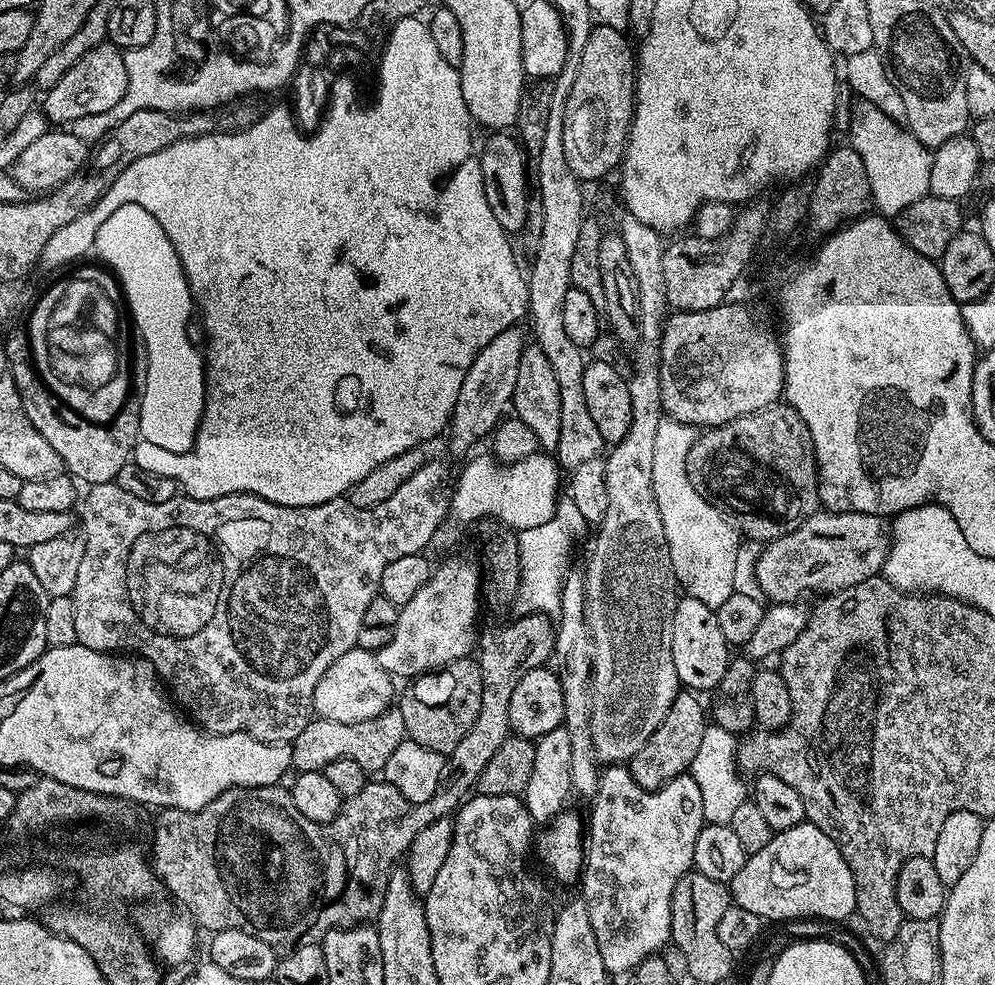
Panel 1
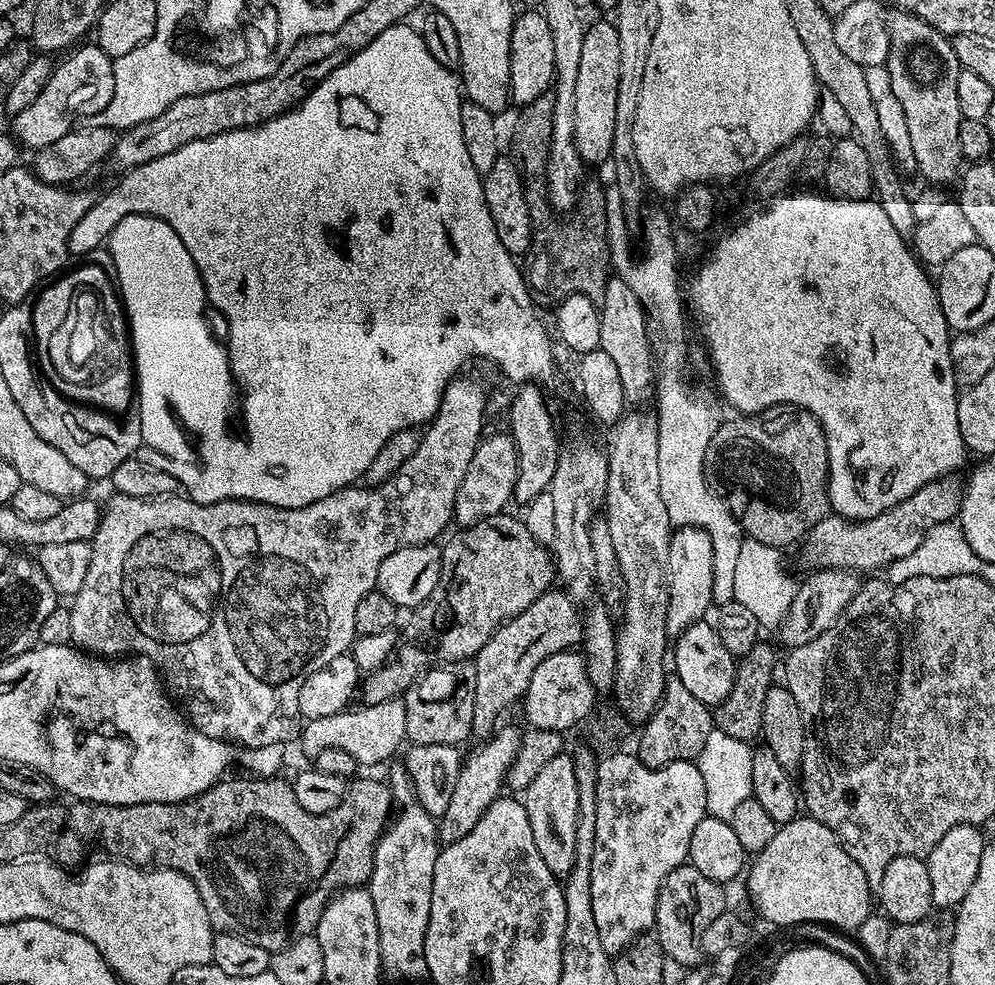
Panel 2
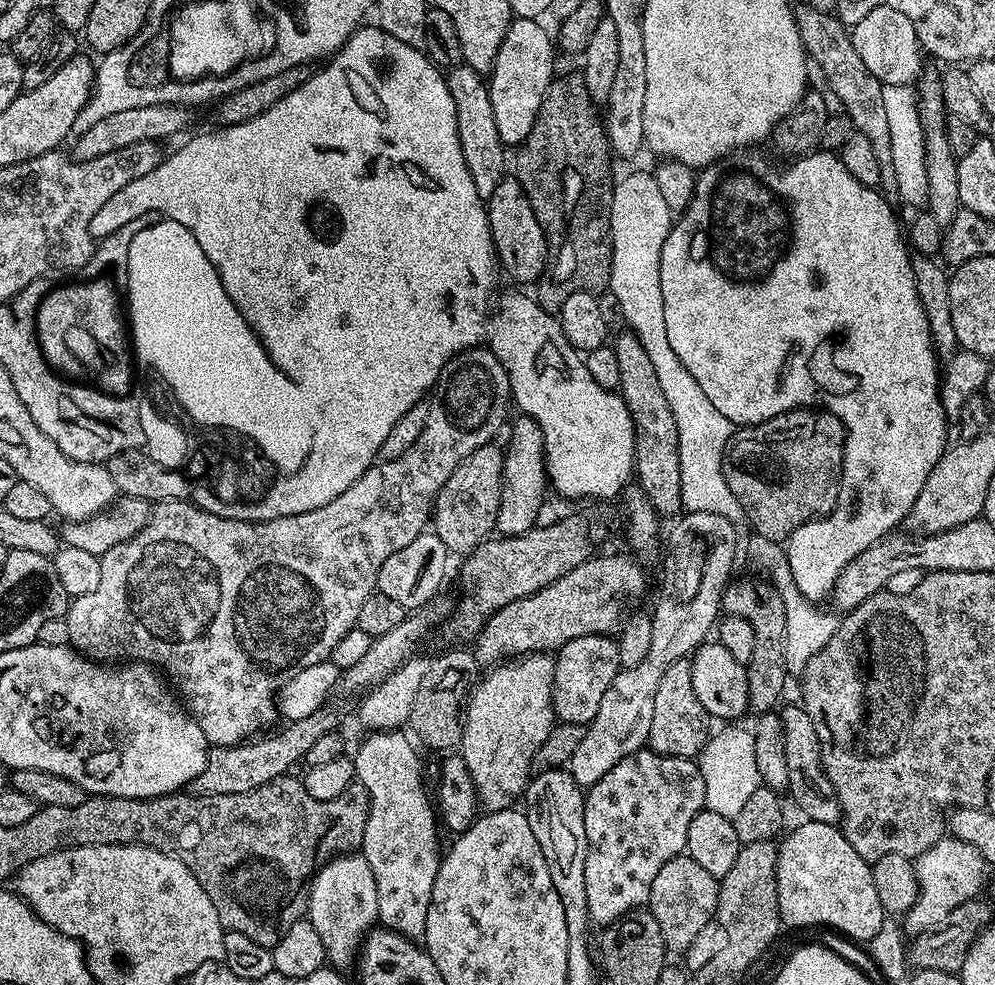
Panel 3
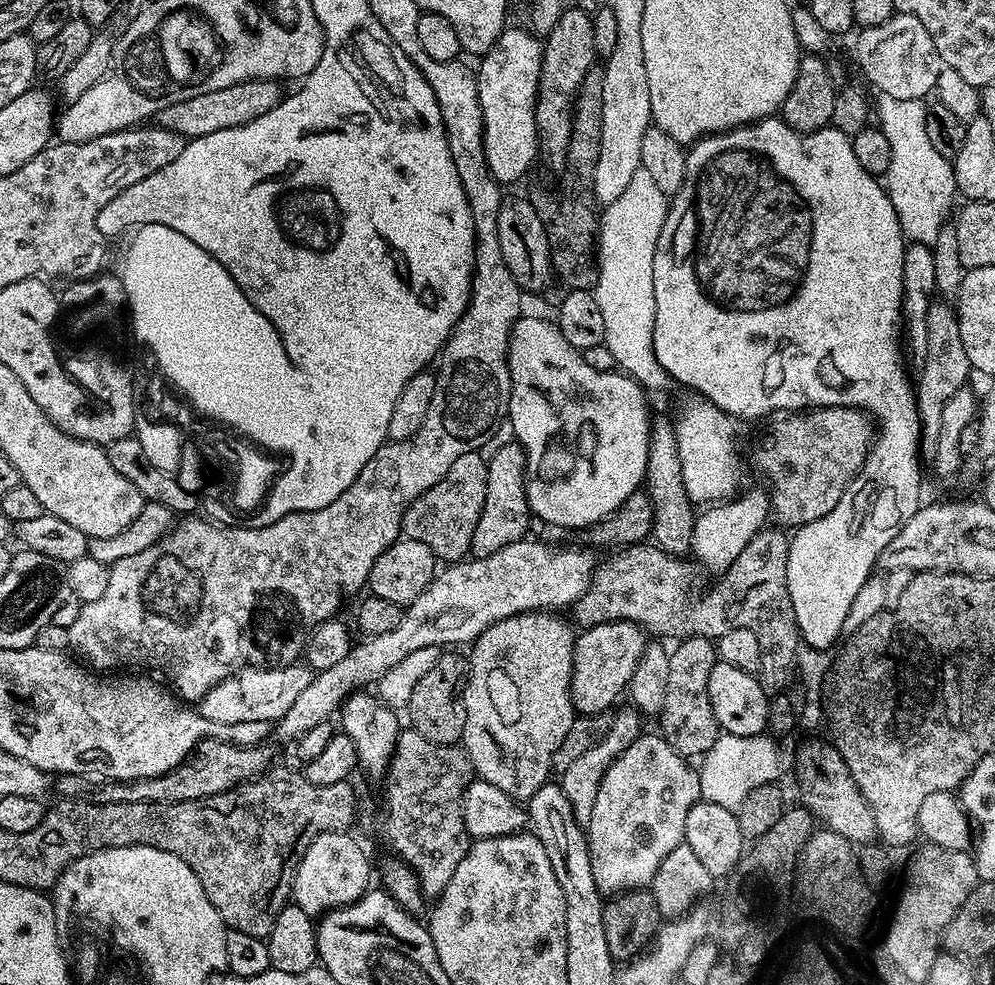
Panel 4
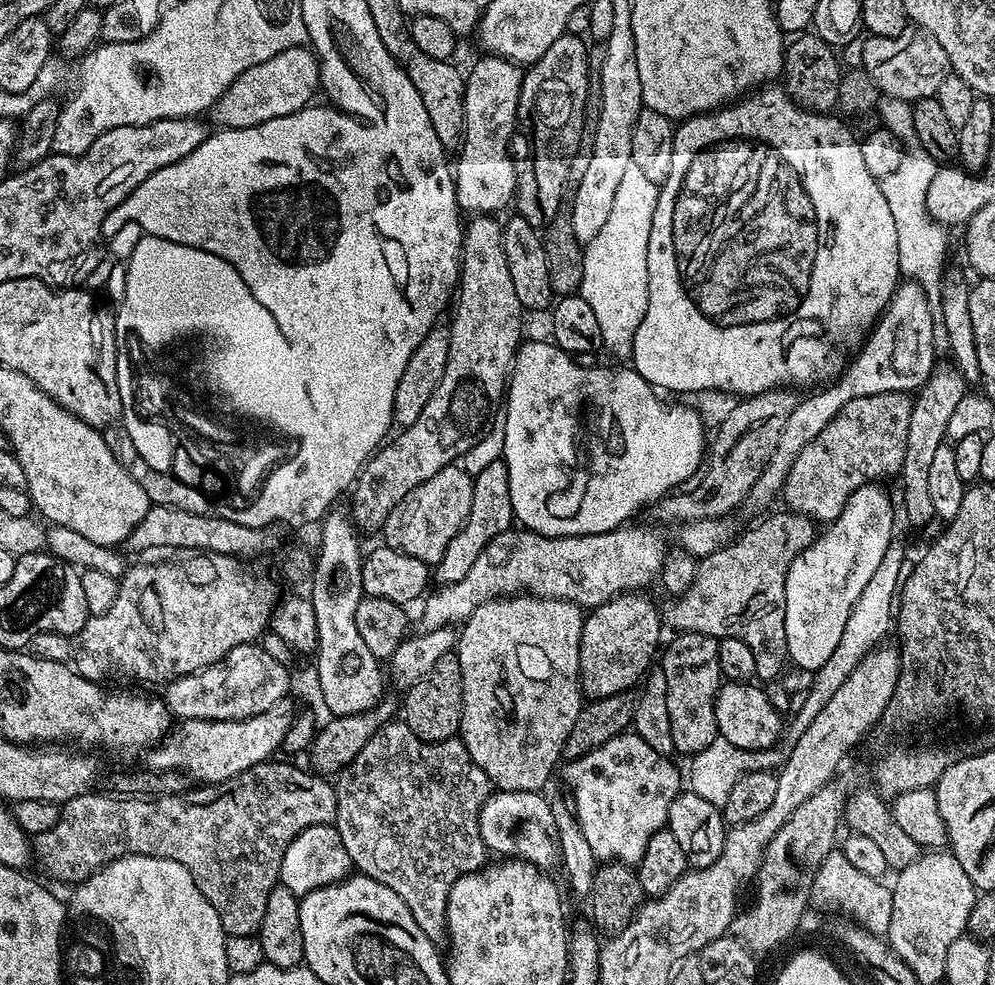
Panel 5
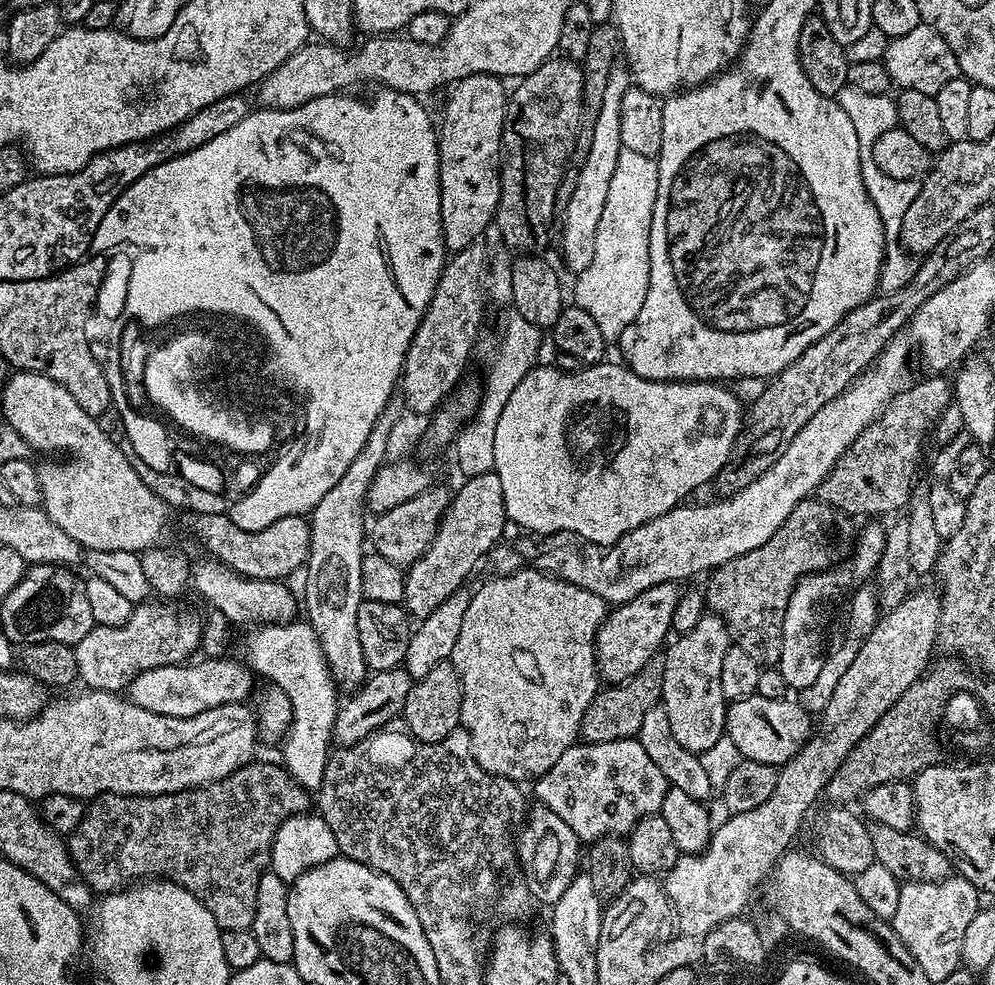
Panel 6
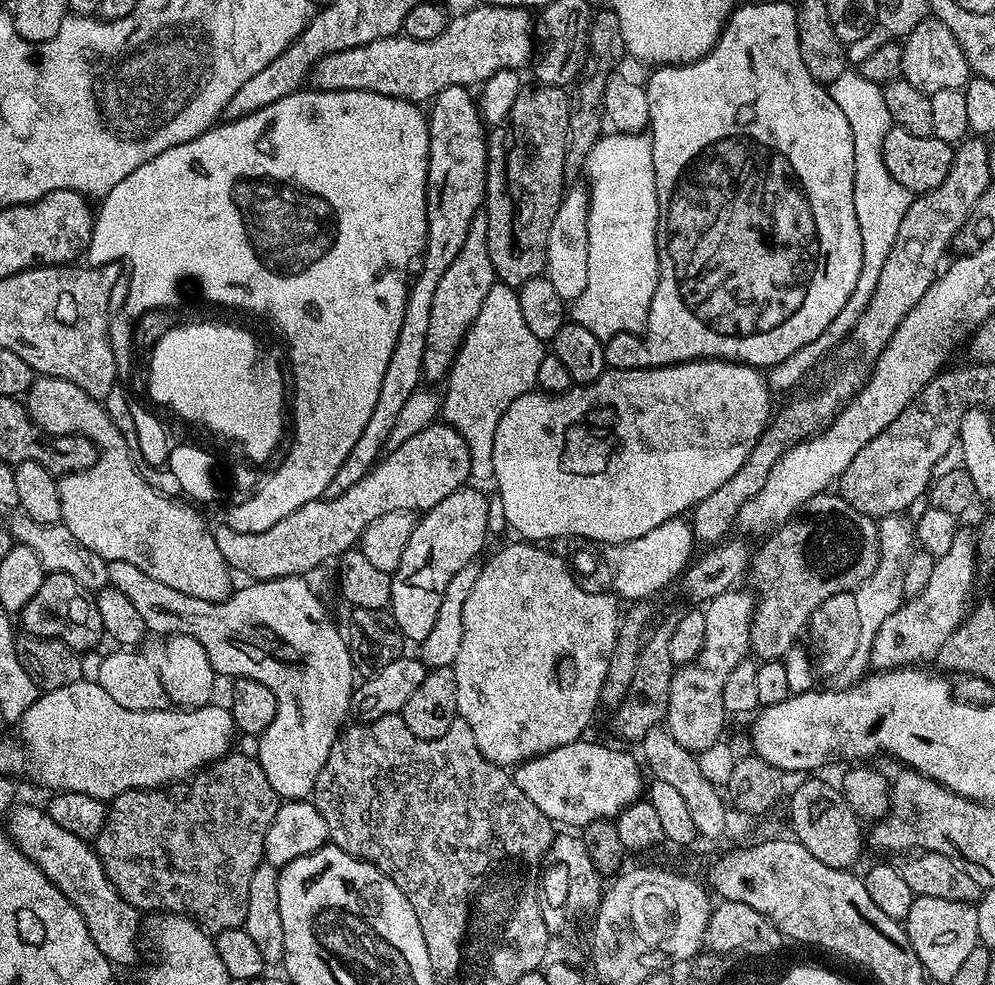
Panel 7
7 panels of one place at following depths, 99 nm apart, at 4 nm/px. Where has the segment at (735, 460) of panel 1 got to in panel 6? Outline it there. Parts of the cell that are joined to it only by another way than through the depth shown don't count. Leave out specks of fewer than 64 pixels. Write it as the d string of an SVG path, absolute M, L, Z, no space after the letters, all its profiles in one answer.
M932 374L929 377L929 380L924 380L921 384L909 383L903 392L894 397L892 403L884 409L884 413L870 426L866 426L862 434L858 434L858 438L854 438L846 454L838 458L830 475L821 482L818 489L819 499L853 518L880 518L876 516L883 512L907 509L908 499L912 497L912 489L917 483L916 471L920 468L920 455L924 452L924 439L932 428L932 420L938 419L953 403L953 385L949 381L947 384L943 375Z

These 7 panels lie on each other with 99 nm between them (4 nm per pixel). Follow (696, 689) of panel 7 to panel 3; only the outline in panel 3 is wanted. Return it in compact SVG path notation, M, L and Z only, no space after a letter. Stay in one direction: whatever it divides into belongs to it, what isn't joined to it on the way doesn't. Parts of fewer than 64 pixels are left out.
M691 659L670 662L670 666L666 666L666 674L662 674L662 682L658 682L658 691L654 694L654 715L650 722L647 747L663 756L699 757L710 735L708 723L708 711L694 694Z

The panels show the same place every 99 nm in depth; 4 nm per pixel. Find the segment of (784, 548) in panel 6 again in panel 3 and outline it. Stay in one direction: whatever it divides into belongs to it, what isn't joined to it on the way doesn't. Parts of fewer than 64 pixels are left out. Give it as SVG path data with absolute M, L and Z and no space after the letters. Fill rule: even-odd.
M624 552L613 556L594 554L582 566L574 566L570 574L562 574L558 582L550 582L550 586L526 598L502 606L474 637L477 665L488 670L529 652L555 653L574 638L615 633L629 611L628 603L638 599L648 584L648 576L640 565L643 563L635 555ZM744 580L741 584L736 583L729 583L725 588L722 608L729 615L746 618L753 627L754 658L750 658L746 666L748 670L748 707L756 714L770 712L781 703L780 695L784 692L784 679L788 680L790 676L784 657L784 604L776 591L767 583L755 584L752 580Z

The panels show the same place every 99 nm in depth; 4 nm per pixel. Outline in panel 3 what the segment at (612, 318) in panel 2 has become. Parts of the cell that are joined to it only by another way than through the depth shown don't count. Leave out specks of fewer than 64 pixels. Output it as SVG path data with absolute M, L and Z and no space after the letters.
M624 330L611 347L618 358L618 391L630 410L630 418L636 431L635 481L650 498L657 516L675 517L682 508L682 494L678 462L678 426L674 423L674 410L670 410L670 402L666 402L666 394L658 382L658 374L654 374L654 366L650 363L650 354L646 354L642 342L638 342L635 334L631 330Z

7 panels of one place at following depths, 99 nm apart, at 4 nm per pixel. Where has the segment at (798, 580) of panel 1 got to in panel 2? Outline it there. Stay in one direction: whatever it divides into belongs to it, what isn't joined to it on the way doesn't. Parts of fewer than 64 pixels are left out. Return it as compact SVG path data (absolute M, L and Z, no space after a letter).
M951 475L941 476L922 486L910 498L898 502L890 510L878 514L873 520L846 520L829 514L806 533L799 545L800 556L808 570L840 568L843 572L876 574L888 565L914 554L922 544L922 538L934 526L955 521L960 515L960 503L964 497L961 481Z

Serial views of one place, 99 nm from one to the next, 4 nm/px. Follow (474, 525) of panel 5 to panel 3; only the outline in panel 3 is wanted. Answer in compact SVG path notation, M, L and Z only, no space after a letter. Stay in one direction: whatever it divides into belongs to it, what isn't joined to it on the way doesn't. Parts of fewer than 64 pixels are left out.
M520 414L517 417L516 421L511 421L512 433L503 449L504 465L495 526L495 531L501 536L517 536L537 527L541 519L540 507L544 504L544 491L547 493L550 488L548 471L544 465L542 430L531 416Z

